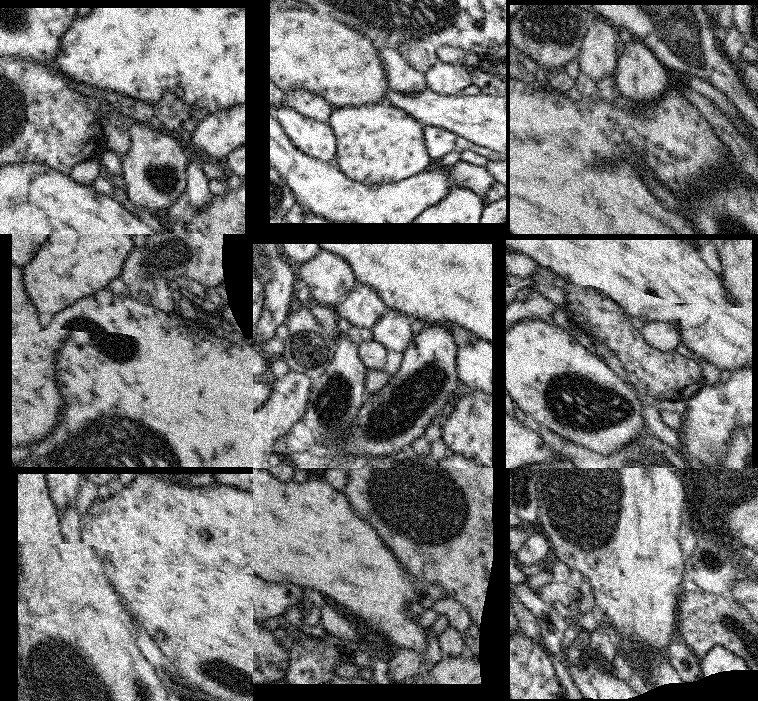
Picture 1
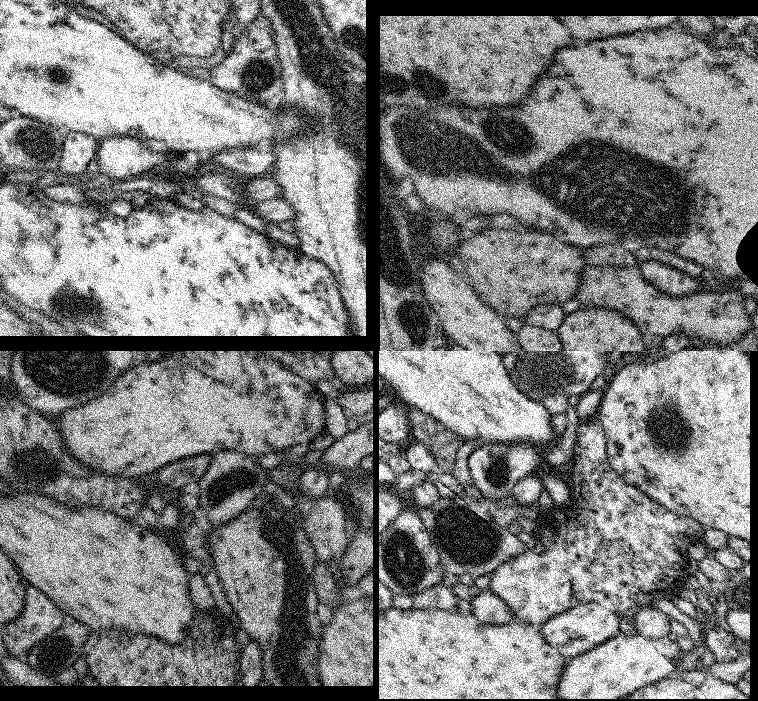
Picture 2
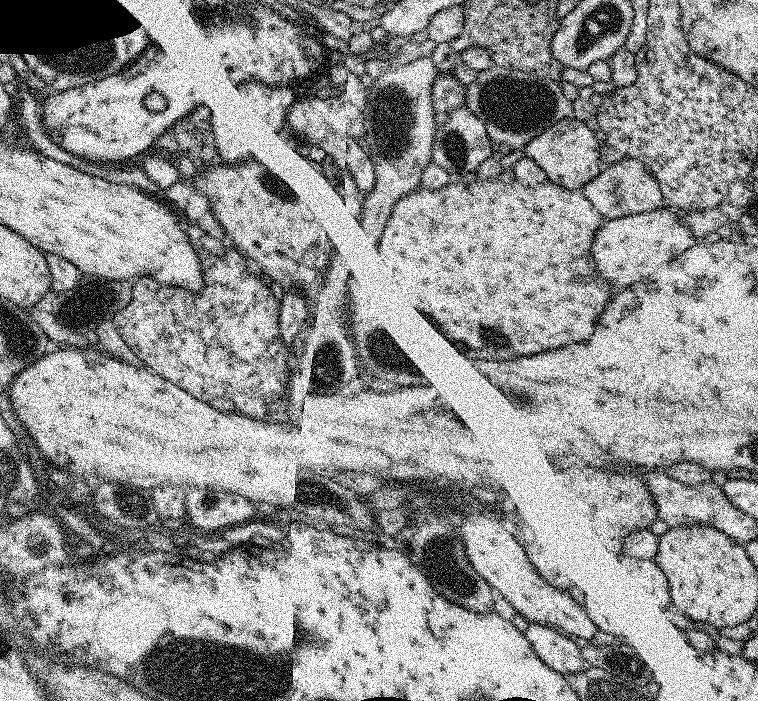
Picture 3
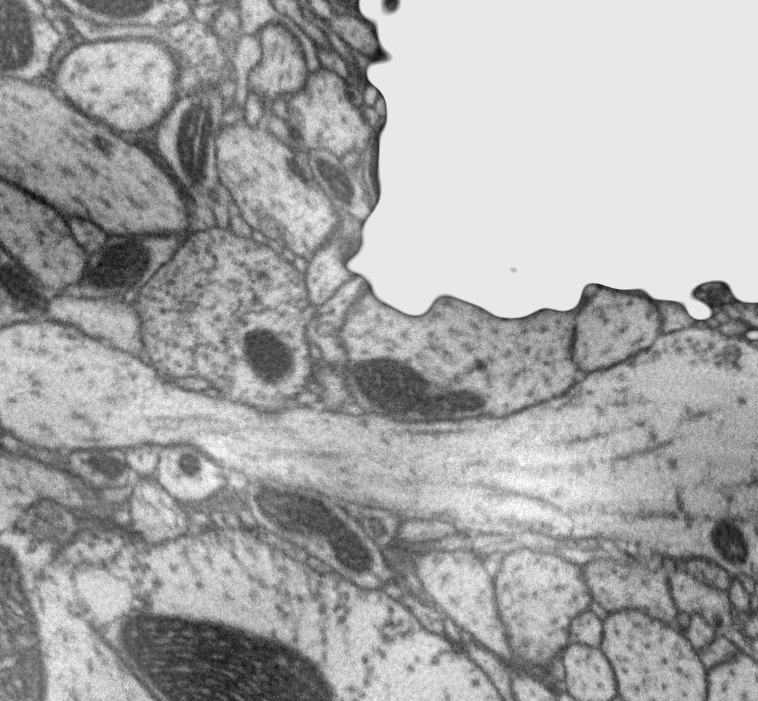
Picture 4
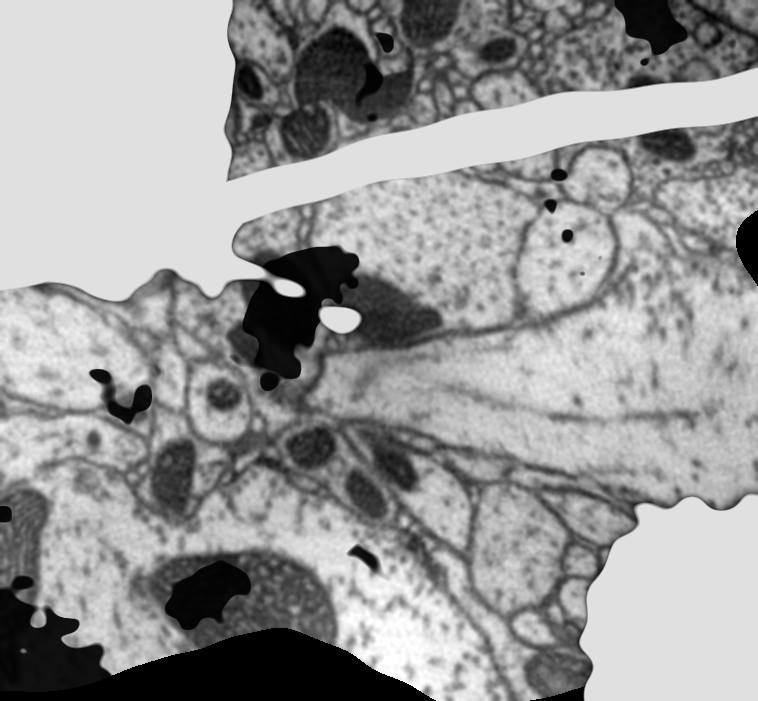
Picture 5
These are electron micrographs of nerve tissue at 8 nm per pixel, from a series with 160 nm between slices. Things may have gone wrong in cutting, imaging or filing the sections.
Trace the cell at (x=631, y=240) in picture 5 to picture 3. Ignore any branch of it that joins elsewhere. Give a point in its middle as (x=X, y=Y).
(x=705, y=222)

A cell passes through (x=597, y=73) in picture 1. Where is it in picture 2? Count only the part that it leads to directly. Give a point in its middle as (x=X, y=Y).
(x=79, y=150)

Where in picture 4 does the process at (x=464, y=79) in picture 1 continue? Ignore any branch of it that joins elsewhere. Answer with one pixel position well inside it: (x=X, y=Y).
(x=688, y=595)

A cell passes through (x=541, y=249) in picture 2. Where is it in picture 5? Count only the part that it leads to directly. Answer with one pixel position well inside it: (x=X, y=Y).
(x=516, y=535)

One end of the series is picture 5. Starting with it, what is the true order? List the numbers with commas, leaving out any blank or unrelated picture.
5, 4, 3, 2, 1

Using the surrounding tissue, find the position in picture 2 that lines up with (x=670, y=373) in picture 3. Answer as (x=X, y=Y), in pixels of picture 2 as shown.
(x=601, y=151)

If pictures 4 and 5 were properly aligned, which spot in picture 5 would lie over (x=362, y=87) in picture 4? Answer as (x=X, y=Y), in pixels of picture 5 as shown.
(x=281, y=12)

